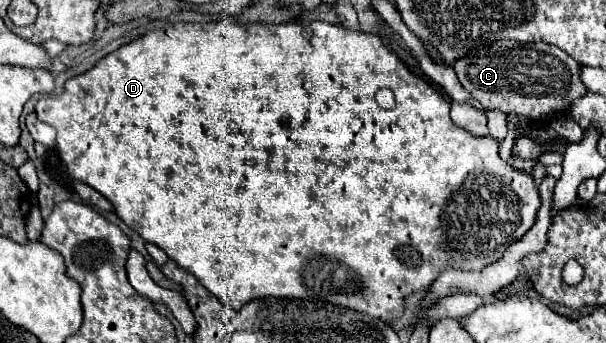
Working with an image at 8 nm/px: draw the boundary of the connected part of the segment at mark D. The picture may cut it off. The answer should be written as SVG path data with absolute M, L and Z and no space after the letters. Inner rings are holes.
M294 19L280 25L208 21L178 23L164 31L152 31L106 55L90 71L68 79L60 97L40 99L36 103L36 115L58 131L56 145L70 177L110 199L116 215L130 229L166 251L172 261L196 275L230 309L240 309L244 303L260 297L320 299L392 323L396 317L402 317L404 299L412 293L426 291L442 271L480 271L484 265L498 261L506 247L530 231L542 203L532 175L506 163L498 155L500 143L494 137L476 137L456 127L450 119L450 103L434 87L410 73L378 35L324 21ZM380 87L394 91L394 109L382 109L374 101Z

